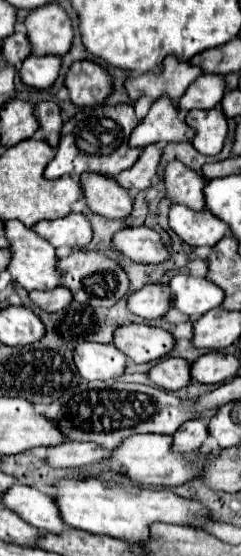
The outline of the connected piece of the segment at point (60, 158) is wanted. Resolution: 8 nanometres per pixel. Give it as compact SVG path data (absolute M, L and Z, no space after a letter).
M96 105L80 109L64 123L56 157L48 163L44 177L58 179L62 175L82 175L88 171L118 175L120 171L130 169L140 157L140 149L128 145L130 133L138 123L140 119L136 117L132 105Z

